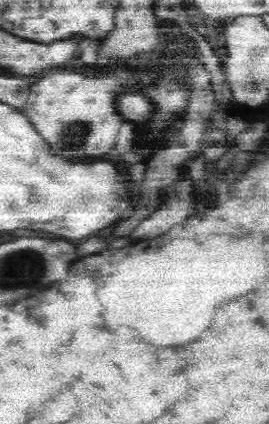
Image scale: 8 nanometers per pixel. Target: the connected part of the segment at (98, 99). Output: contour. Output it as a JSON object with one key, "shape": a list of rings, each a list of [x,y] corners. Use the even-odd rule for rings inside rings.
{"shape":[[[128,69],[116,70],[105,76],[90,77],[82,77],[72,71],[60,71],[30,86],[28,105],[24,113],[34,131],[46,141],[52,155],[58,153],[58,149],[66,149],[66,161],[78,161],[82,157],[100,157],[114,147],[114,139],[123,123],[112,108],[112,101],[120,92],[134,85],[136,79],[140,79],[140,75],[128,73]]]}

